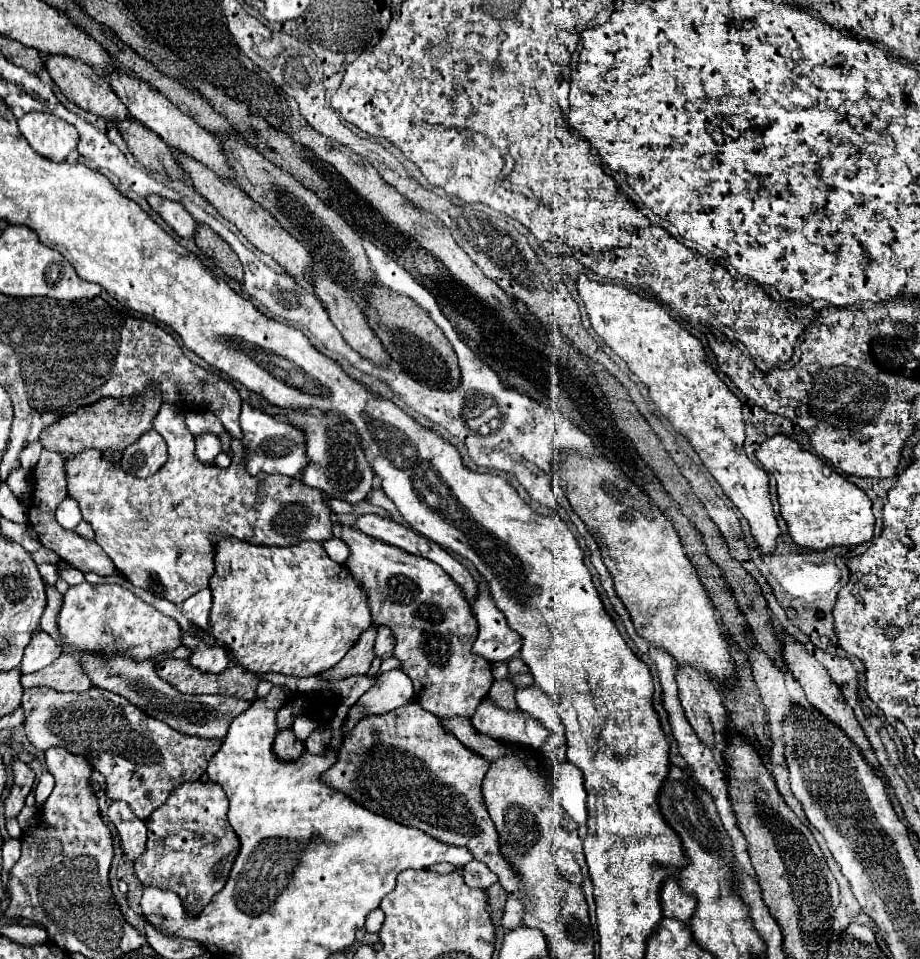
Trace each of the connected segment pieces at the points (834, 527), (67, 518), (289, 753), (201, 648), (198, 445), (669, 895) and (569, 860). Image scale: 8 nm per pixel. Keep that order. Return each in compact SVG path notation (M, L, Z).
M773 435L755 451L763 469L777 479L781 515L787 521L791 539L809 549L827 549L839 545L859 545L873 537L875 517L869 497L843 475L827 467L817 455L805 451L787 435Z
M66 497L65 501L57 509L57 521L65 529L75 529L81 523L81 511L79 511L77 501Z
M291 727L281 729L281 731L277 733L277 739L275 739L275 753L277 753L279 759L291 761L291 759L297 759L303 751L305 751L305 743L295 737L295 733L293 733Z
M183 633L181 645L191 649L191 655L187 657L187 661L205 673L221 673L223 669L227 669L231 665L227 649L223 645L209 645L199 635Z
M203 433L195 437L195 457L201 463L213 463L221 453L221 439L213 433Z
M675 877L665 879L663 891L661 891L661 903L663 903L663 915L669 919L679 919L687 923L695 909L697 909L697 899L691 893L685 893Z
M559 849L559 851L555 853L555 861L557 861L557 867L559 867L561 875L563 875L567 881L571 881L571 883L575 883L575 885L581 885L581 883L583 883L581 867L577 865L573 853L569 853L567 849Z

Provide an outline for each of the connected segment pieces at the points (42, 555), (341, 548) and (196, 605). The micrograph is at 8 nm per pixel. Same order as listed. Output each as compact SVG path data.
M41 546L39 550L32 554L33 560L37 565L42 563L58 563L60 557L50 549Z
M331 537L323 545L325 545L325 551L329 553L329 557L333 557L333 561L337 561L337 563L345 563L347 557L349 557L349 553L351 553L349 547L347 547L347 543L341 541L341 539L337 539L337 537Z
M201 589L199 593L195 593L183 603L181 611L187 615L191 623L195 623L201 629L207 629L209 627L209 603L211 603L211 591Z

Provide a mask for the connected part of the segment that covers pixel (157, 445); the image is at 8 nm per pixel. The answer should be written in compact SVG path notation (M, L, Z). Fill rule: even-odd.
M145 431L133 445L123 451L121 467L141 479L157 473L167 463L167 443L155 431Z

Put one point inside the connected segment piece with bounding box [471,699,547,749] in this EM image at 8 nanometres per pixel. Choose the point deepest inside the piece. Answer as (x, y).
(502, 725)

